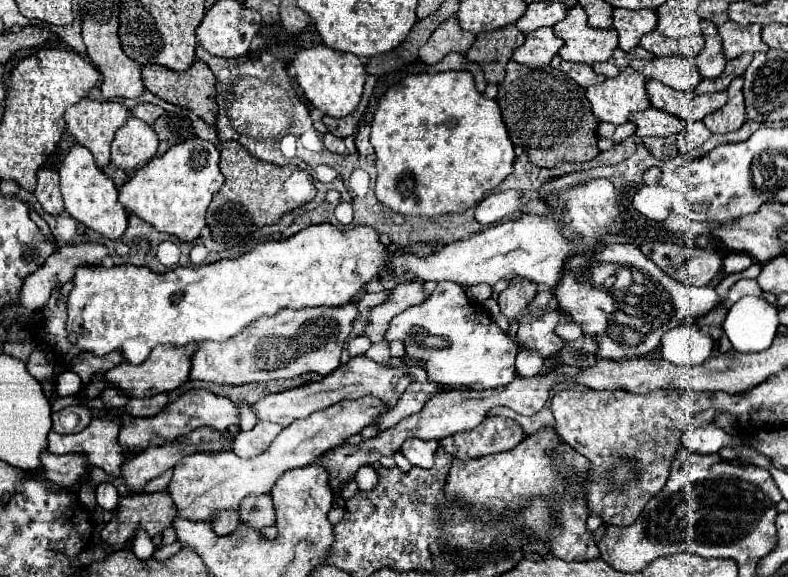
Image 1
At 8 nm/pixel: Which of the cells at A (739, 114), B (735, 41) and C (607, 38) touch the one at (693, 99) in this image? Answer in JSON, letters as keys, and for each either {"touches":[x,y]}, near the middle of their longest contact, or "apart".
{"A":{"touches":[718,109]},"B":"apart","C":"apart"}

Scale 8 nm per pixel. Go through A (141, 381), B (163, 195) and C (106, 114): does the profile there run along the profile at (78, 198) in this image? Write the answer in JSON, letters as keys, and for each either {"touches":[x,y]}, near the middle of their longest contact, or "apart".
{"A":"apart","B":{"touches":[121,203]},"C":{"touches":[92,156]}}

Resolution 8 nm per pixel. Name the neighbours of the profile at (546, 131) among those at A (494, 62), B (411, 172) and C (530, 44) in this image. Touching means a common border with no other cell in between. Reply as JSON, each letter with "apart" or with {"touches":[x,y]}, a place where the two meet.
{"A":{"touches":[505,70]},"B":{"touches":[504,122]},"C":{"touches":[528,65]}}

